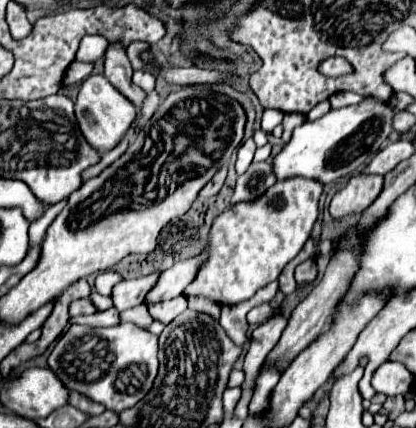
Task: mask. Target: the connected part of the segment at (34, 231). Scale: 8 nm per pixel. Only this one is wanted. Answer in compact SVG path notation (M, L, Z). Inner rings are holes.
M68 198L58 202L58 204L50 206L42 217L33 222L29 227L29 242L30 247L40 244L43 240L43 236L46 233L48 226L52 223L54 218L62 211Z

